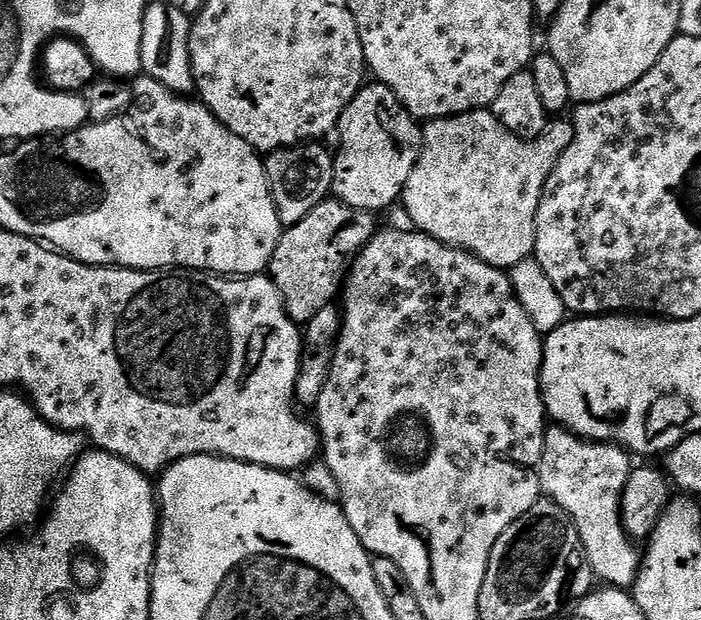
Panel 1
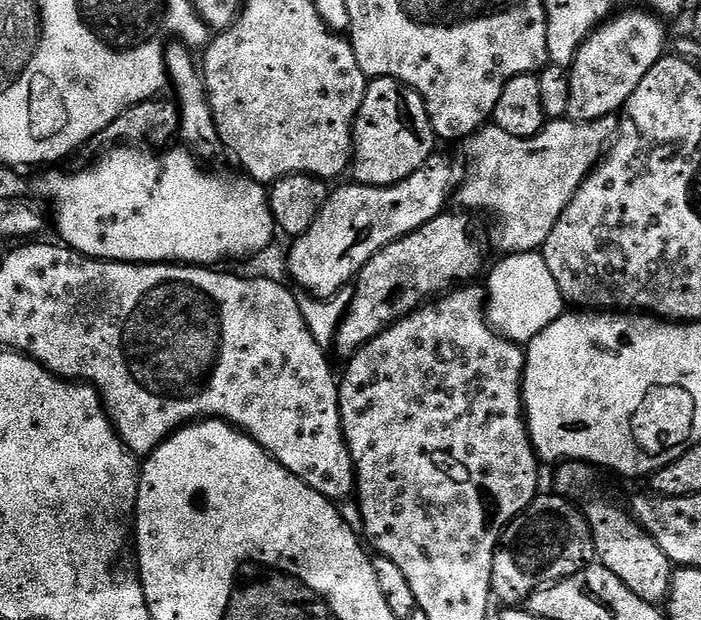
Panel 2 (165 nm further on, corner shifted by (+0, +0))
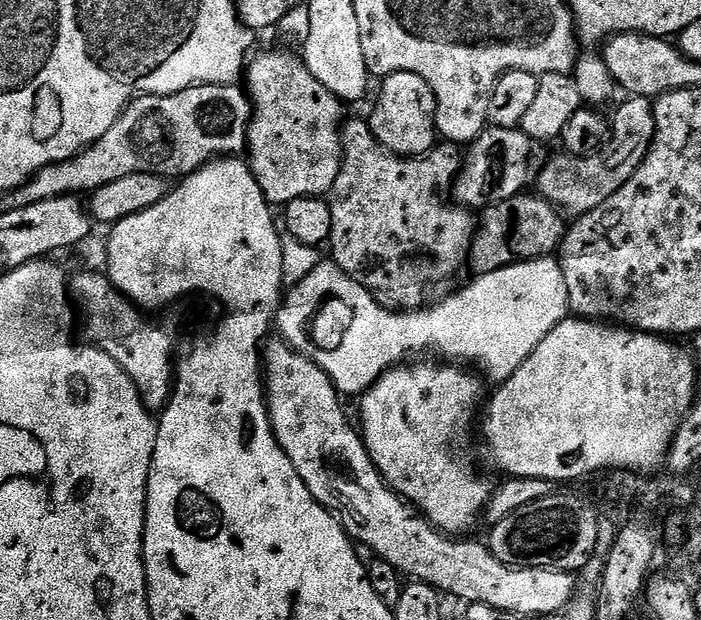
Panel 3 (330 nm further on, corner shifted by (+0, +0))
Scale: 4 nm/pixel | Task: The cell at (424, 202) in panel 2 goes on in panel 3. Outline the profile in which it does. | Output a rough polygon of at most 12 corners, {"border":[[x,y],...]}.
{"border":[[485,127],[451,199],[483,210],[533,183],[537,141]]}

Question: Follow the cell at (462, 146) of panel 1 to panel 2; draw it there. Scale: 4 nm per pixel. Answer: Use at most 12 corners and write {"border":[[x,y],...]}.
{"border":[[619,125],[463,141],[461,206],[500,254],[543,249]]}

